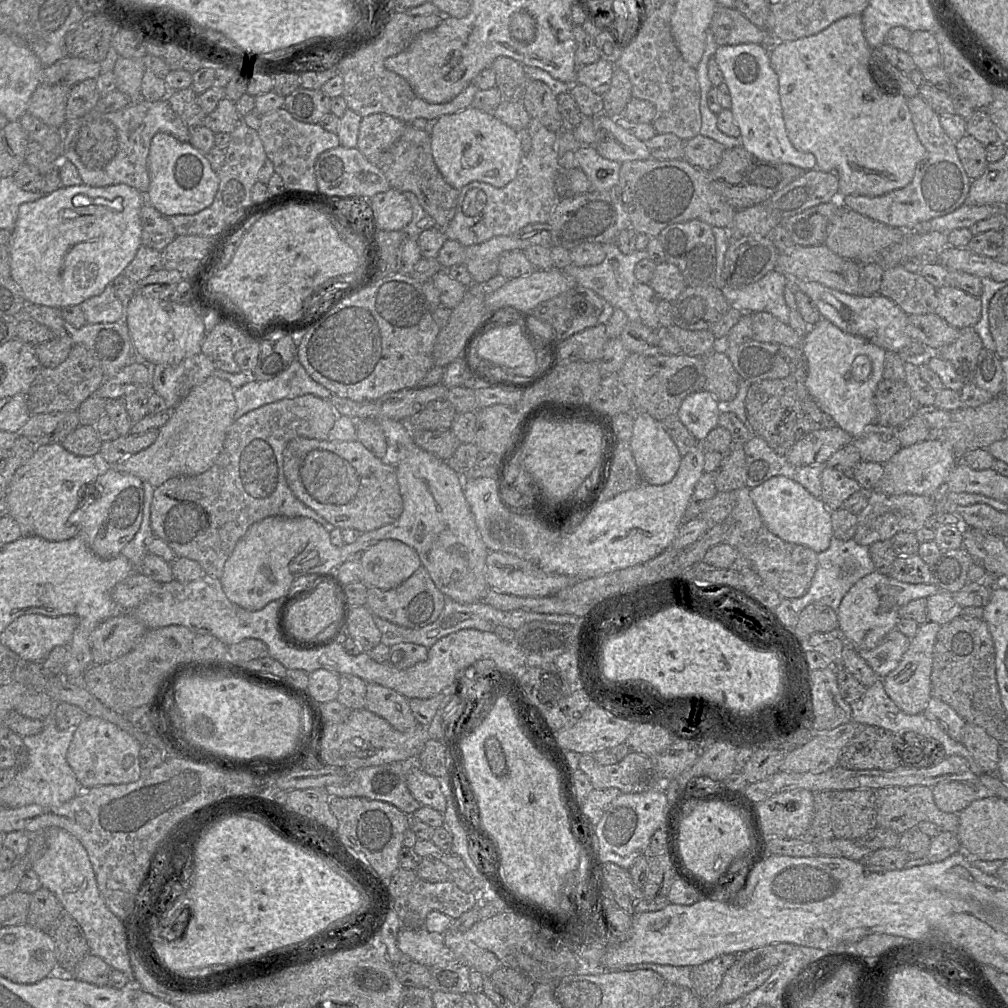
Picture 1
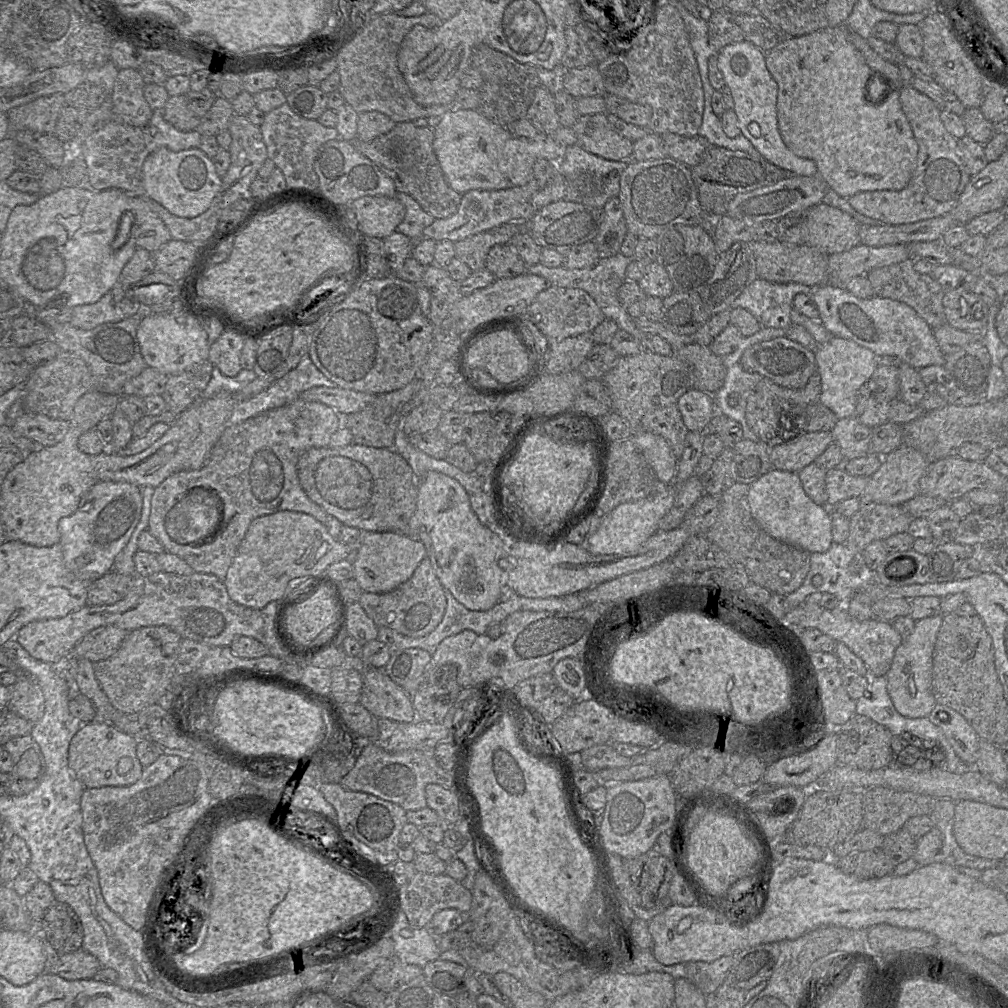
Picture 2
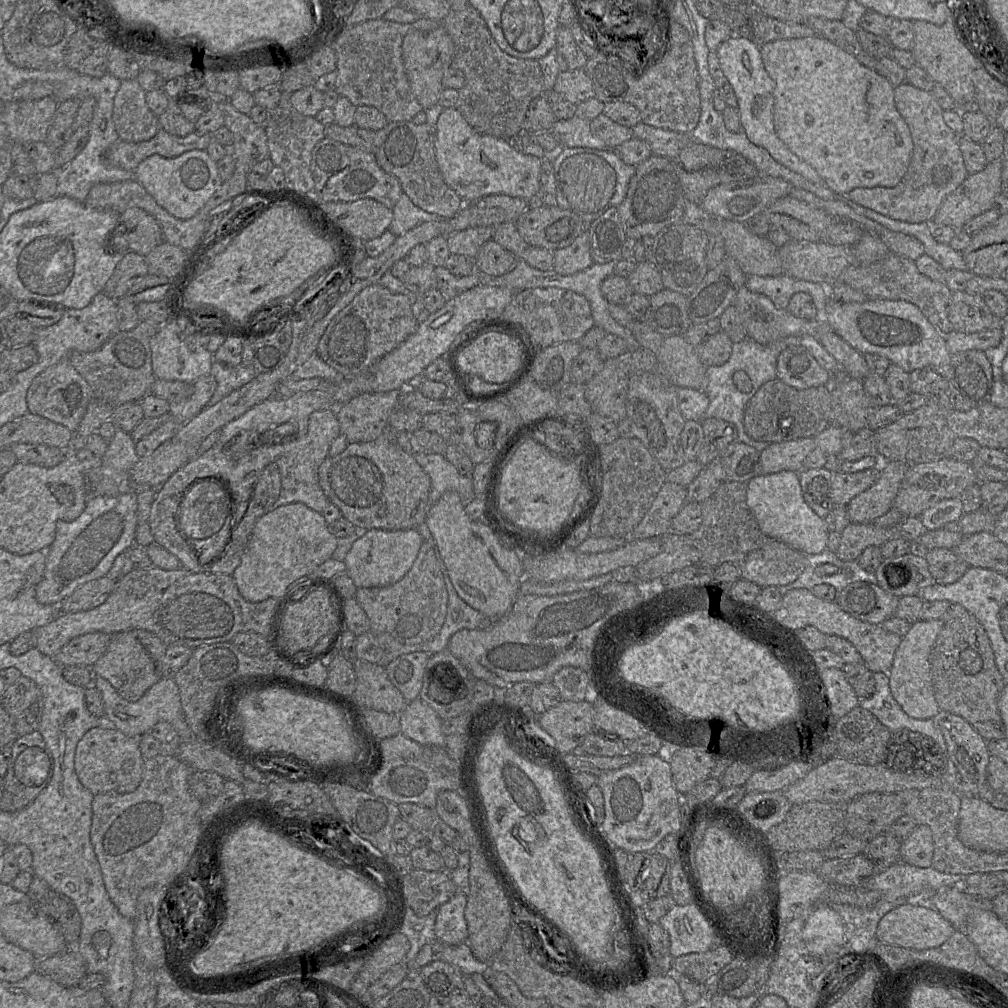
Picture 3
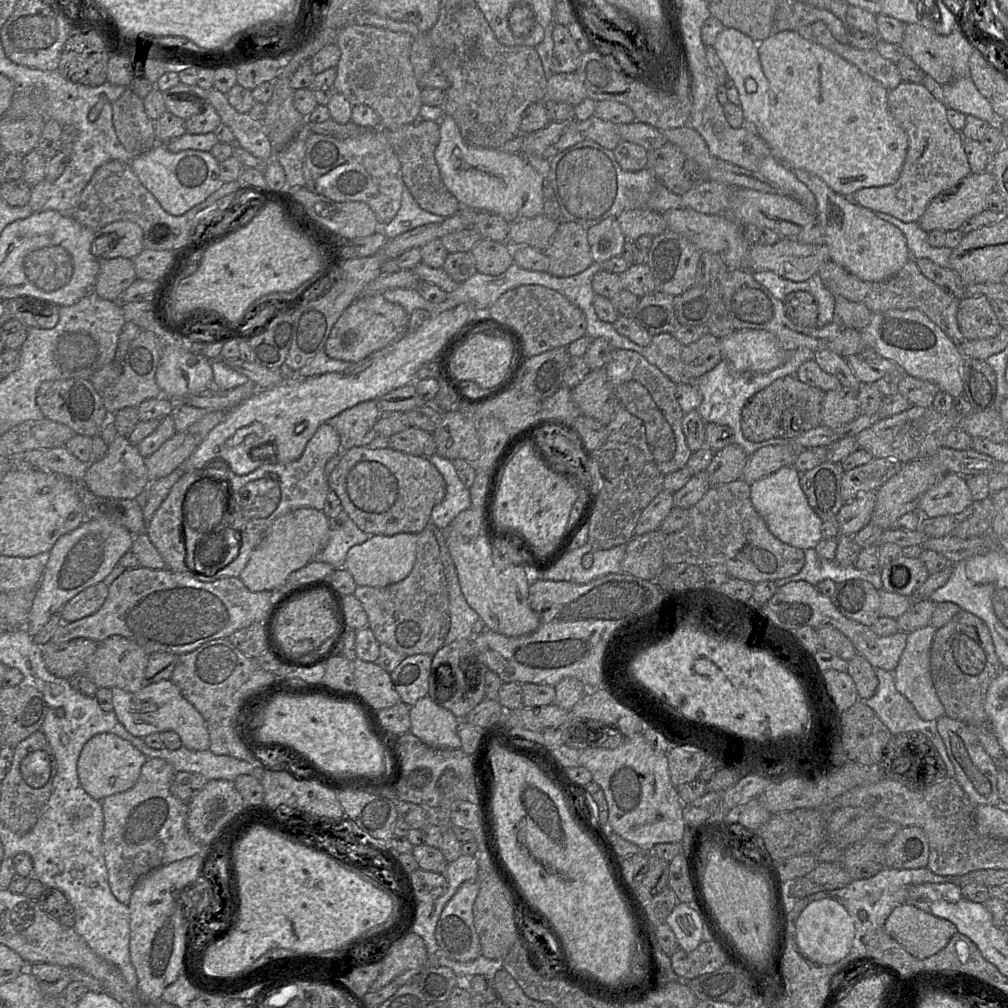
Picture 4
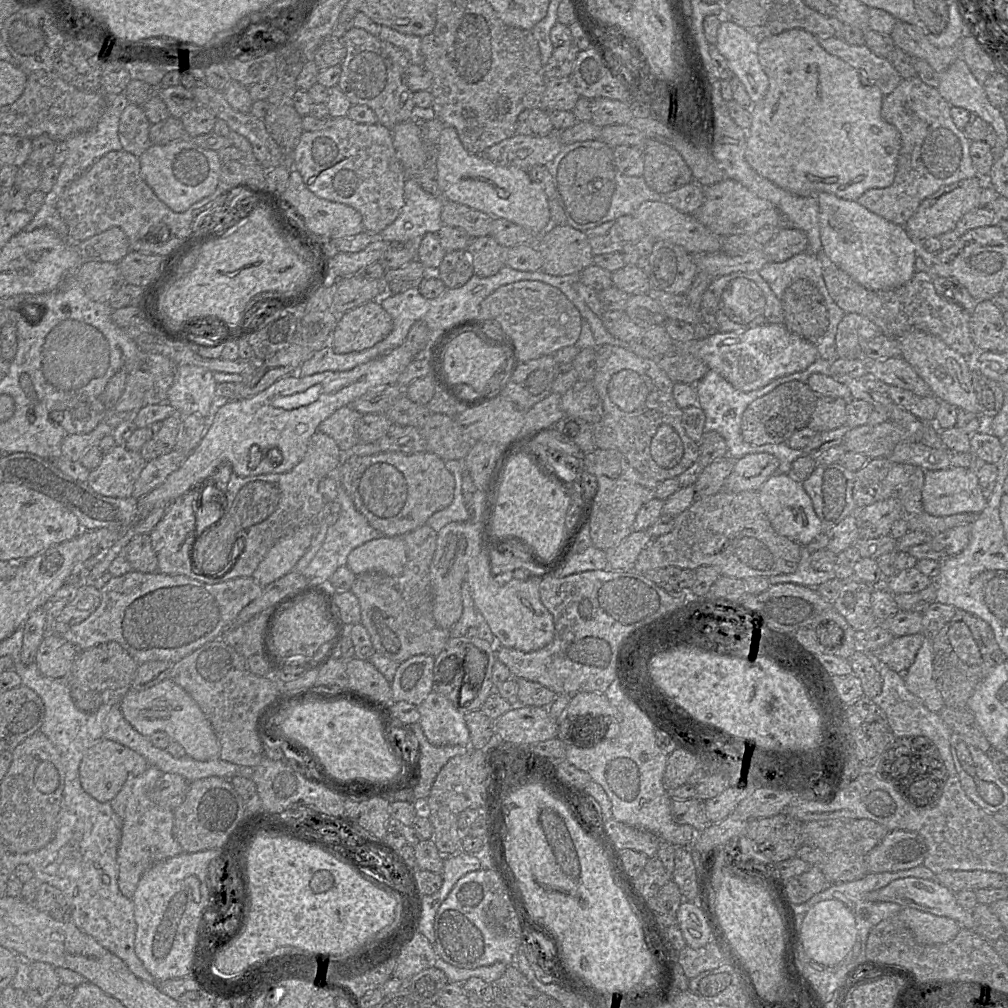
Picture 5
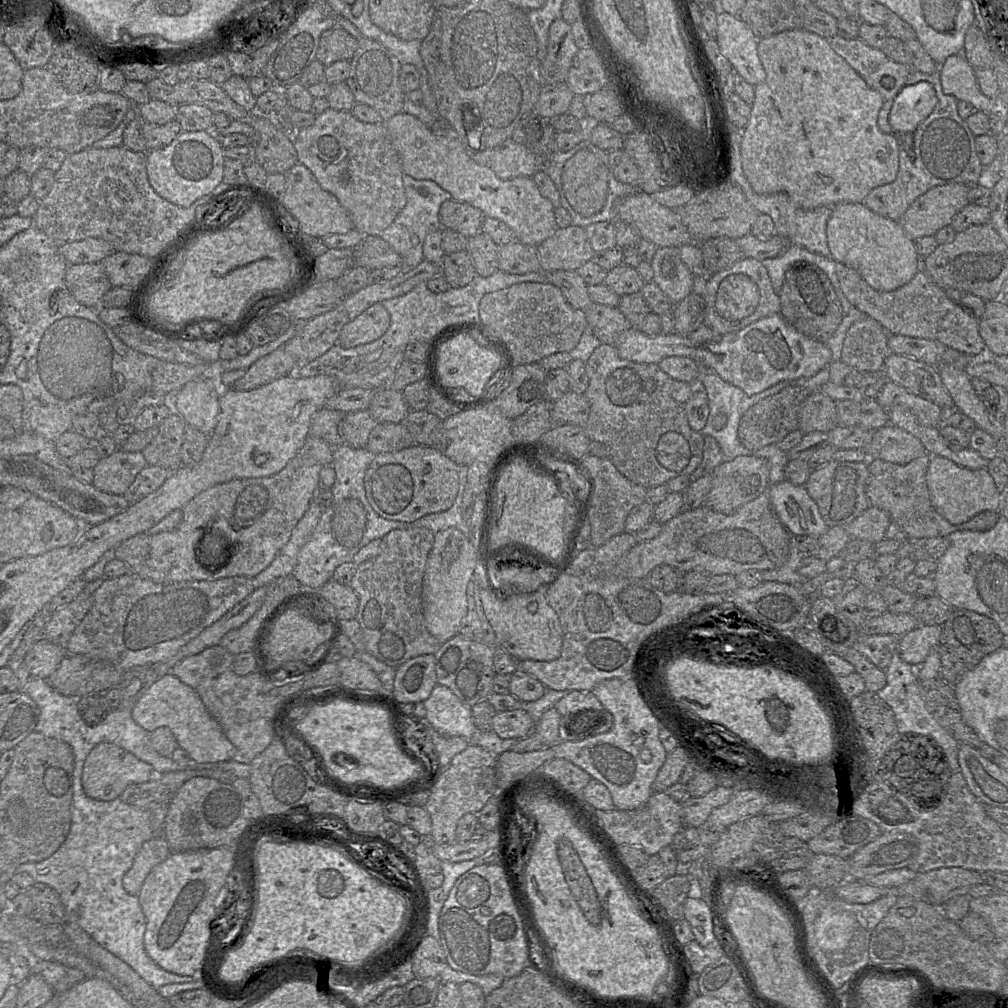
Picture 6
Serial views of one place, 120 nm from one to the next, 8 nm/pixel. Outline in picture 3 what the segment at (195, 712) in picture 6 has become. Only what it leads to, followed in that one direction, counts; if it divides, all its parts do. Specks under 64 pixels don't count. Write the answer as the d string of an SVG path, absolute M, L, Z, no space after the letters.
M94 675L92 685L101 693L105 718L111 723L111 727L125 735L139 738L143 734L149 733L150 729L158 722L168 722L178 733L180 741L194 739L193 733L186 723L179 690L173 678L162 677L136 702L129 702L123 699L112 685L100 676Z

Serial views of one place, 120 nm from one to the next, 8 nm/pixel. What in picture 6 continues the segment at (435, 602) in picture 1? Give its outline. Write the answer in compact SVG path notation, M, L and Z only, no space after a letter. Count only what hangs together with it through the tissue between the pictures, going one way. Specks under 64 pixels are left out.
M426 528L395 529L381 538L380 553L356 567L350 586L359 599L356 620L363 632L365 651L395 669L421 655L435 654L442 643L427 629L422 612L422 584L428 555L434 543L432 531Z

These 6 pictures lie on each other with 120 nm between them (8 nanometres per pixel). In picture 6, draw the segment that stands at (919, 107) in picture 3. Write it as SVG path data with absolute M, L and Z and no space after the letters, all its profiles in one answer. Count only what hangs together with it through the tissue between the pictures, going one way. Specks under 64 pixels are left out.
M913 69L906 81L906 85L914 85L921 81L929 82L933 86L938 102L932 113L921 124L919 124L913 132L893 131L889 123L889 114L893 100L884 101L877 120L878 127L883 133L894 134L897 139L899 149L899 169L897 177L892 183L872 189L864 199L863 203L873 212L894 221L898 221L903 216L915 199L936 186L946 184L974 185L981 182L987 182L984 180L984 167L976 153L975 136L969 129L966 121L958 114L958 100L943 92L938 72L926 74Z

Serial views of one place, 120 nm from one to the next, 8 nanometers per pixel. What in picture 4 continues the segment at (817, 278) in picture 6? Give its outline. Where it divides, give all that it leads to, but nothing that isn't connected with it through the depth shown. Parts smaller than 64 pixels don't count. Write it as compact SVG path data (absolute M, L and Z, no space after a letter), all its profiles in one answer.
M794 291L784 299L787 316L797 325L817 327L818 305L815 297L806 291Z

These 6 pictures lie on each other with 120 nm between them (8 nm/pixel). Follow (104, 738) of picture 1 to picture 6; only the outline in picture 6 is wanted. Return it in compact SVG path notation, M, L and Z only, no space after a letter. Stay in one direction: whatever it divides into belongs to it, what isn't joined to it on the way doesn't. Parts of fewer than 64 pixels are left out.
M99 743L88 754L82 771L85 794L95 800L111 801L118 798L130 784L141 784L154 775L153 767L121 747L111 743Z

